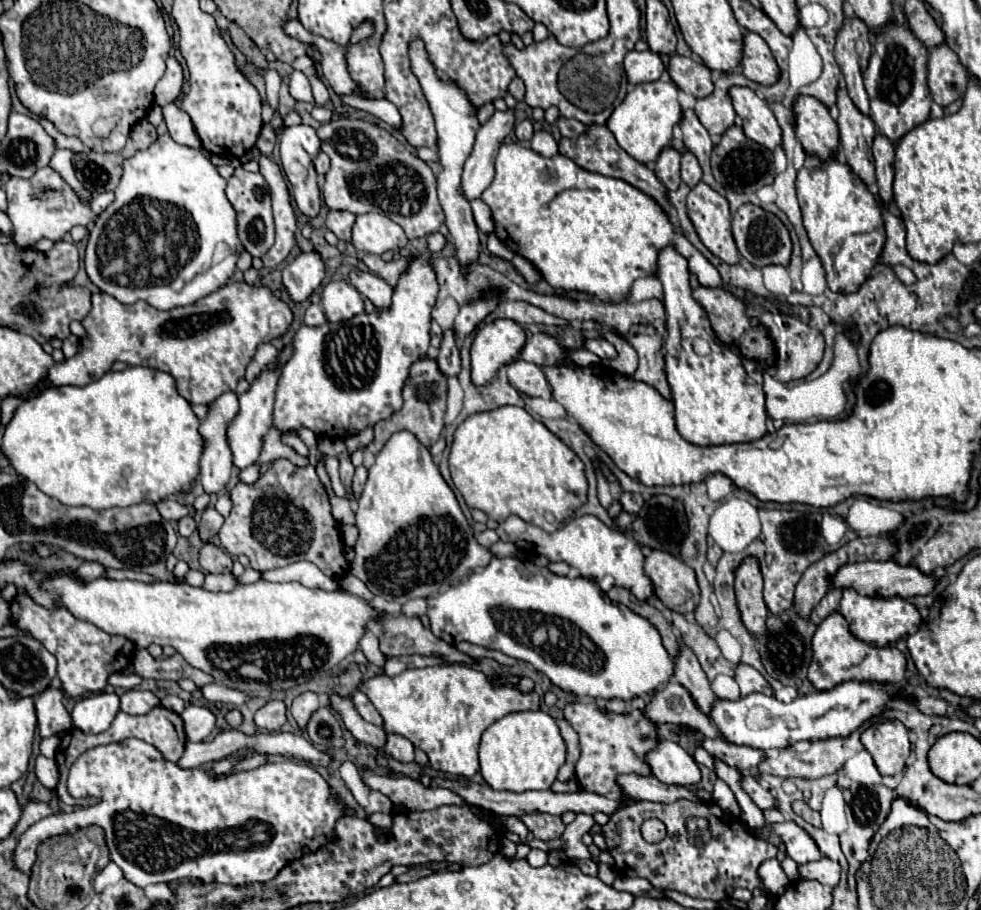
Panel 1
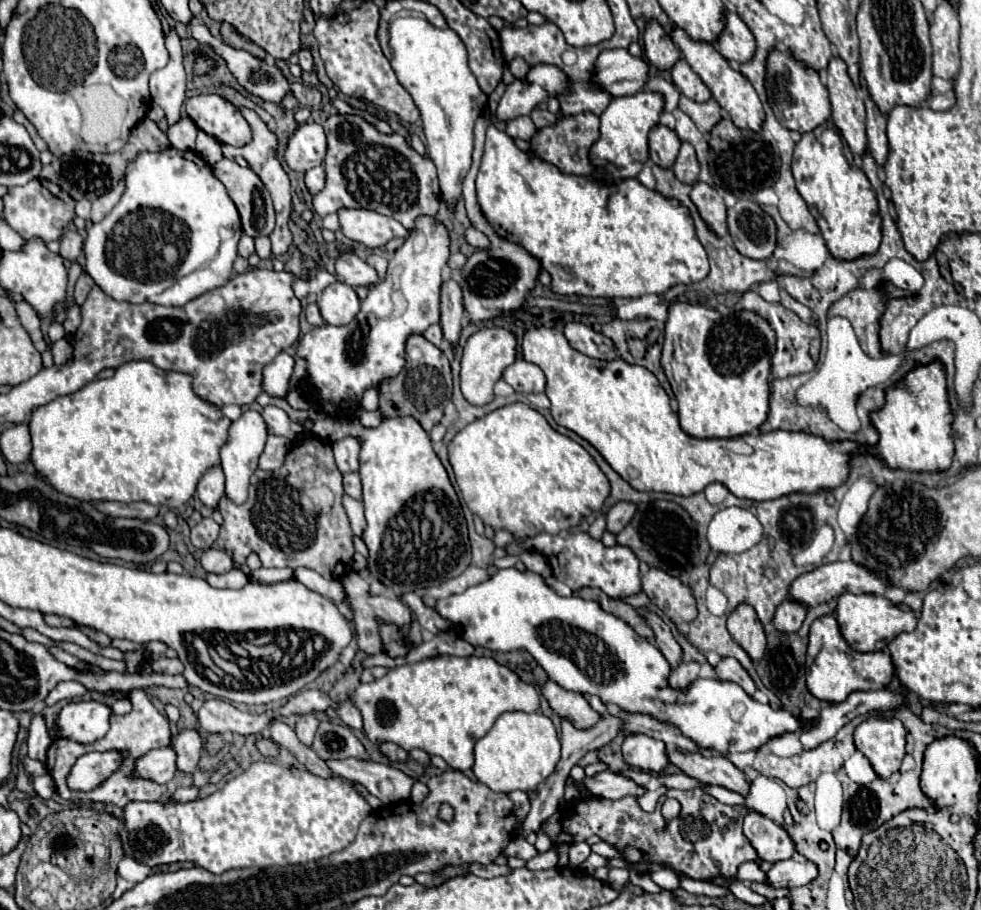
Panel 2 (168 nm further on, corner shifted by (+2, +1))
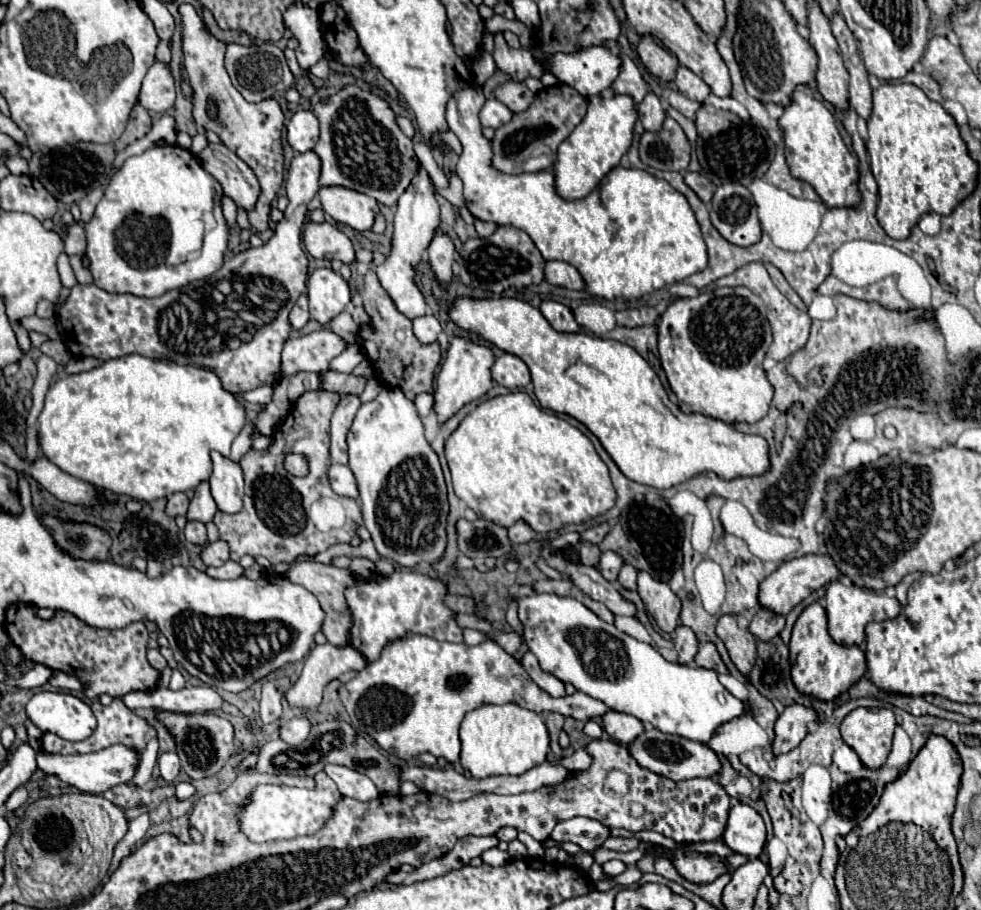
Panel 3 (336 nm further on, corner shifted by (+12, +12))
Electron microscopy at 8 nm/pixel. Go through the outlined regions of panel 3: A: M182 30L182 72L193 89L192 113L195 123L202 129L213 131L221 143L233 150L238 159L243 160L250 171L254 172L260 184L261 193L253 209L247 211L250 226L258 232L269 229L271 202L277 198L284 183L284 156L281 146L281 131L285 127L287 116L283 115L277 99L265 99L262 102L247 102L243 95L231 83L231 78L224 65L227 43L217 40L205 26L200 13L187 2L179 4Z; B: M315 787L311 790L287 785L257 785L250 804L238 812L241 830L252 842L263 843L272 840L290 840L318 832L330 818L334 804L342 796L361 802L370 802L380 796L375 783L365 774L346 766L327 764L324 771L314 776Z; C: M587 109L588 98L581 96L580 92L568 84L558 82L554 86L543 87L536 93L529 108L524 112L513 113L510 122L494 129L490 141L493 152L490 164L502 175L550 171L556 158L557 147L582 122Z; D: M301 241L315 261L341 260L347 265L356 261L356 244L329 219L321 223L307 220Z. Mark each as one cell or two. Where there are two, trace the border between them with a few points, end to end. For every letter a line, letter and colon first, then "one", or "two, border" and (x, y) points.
A: one
B: two, border (324, 771), (333, 783), (342, 795)
C: one
D: one

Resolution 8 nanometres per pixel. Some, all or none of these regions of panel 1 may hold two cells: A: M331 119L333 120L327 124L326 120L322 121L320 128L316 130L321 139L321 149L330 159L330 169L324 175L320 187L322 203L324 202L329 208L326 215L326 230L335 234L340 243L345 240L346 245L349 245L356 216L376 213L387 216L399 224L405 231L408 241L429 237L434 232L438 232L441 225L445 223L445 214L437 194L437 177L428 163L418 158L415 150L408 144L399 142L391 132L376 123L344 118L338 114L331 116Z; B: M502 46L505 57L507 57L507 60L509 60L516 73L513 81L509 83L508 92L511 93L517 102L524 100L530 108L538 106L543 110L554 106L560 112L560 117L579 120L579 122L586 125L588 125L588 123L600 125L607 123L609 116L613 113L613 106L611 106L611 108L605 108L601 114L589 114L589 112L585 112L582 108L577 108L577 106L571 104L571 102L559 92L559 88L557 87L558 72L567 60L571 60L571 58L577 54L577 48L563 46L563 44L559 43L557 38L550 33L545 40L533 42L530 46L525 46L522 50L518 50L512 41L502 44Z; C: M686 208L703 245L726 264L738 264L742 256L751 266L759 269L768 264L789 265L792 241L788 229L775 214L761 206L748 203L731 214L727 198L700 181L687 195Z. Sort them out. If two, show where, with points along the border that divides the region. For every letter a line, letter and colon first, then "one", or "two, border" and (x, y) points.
A: two, border (329, 210), (350, 211), (355, 217)
B: two, border (516, 75), (522, 79), (524, 84), (524, 99)
C: two, border (732, 214), (730, 221), (732, 238), (740, 255)

